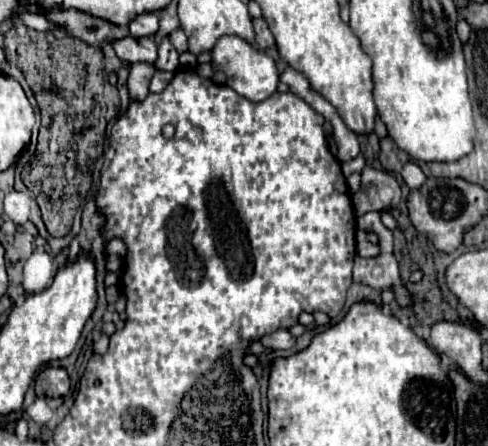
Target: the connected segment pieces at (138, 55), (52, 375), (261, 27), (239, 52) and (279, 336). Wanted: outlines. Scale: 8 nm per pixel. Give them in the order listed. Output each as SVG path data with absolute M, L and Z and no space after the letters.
M122 38L122 40L114 40L114 50L118 54L120 60L124 60L126 64L136 64L136 62L146 62L146 64L154 64L158 58L158 46L152 38Z
M50 366L38 374L34 390L38 396L50 396L50 398L66 396L70 392L70 378L64 368Z
M264 18L254 20L254 30L256 30L256 44L258 44L260 50L266 50L266 48L276 44L276 40L274 40L274 36L272 36L272 32L270 32Z
M222 36L216 40L214 48L212 48L212 70L214 72L224 72L226 74L226 84L230 88L234 88L240 96L254 100L254 102L262 102L266 100L272 92L276 92L278 86L278 70L276 64L270 56L266 56L264 52L260 52L258 48L250 46L248 42L244 42L238 36Z
M276 330L276 332L272 332L258 341L270 350L288 350L294 346L296 336L292 336L290 330Z

